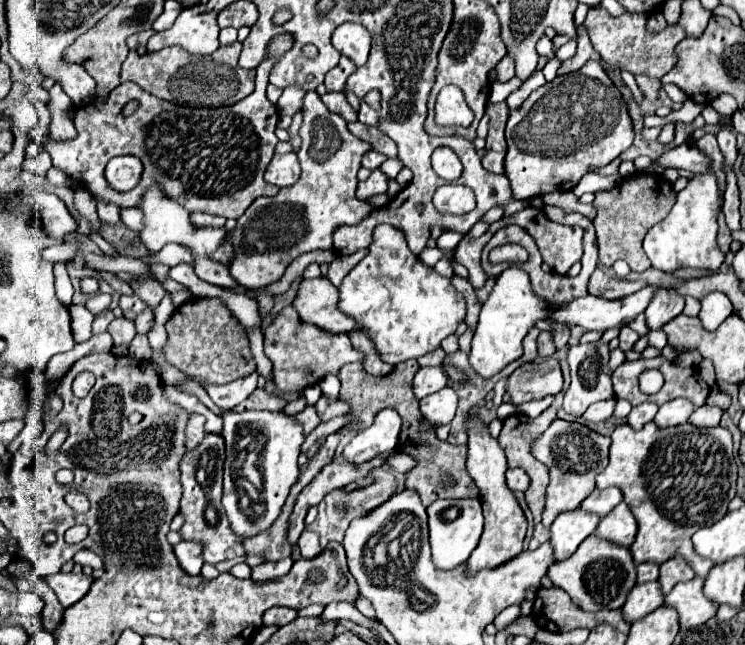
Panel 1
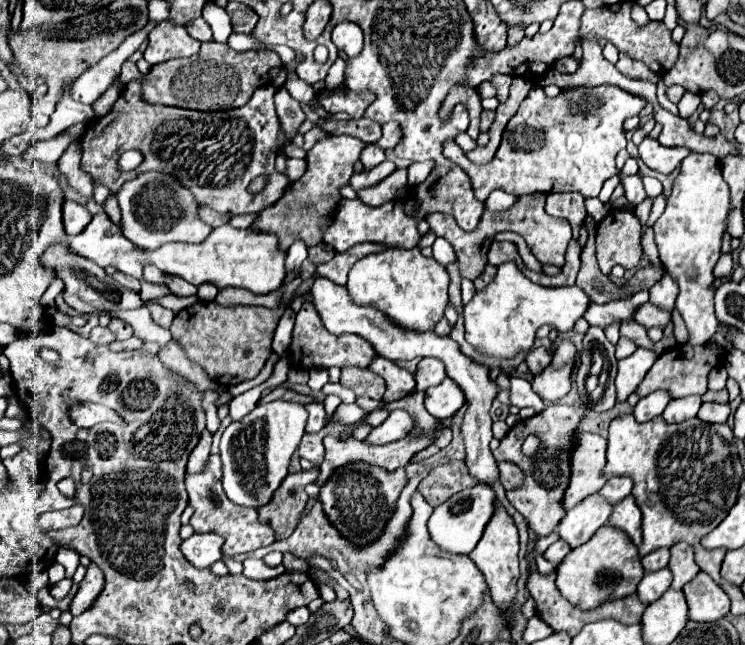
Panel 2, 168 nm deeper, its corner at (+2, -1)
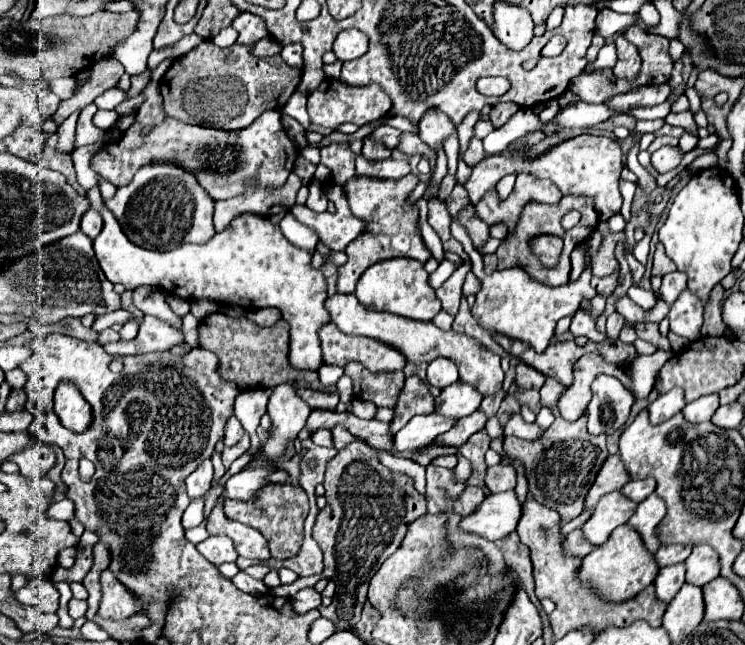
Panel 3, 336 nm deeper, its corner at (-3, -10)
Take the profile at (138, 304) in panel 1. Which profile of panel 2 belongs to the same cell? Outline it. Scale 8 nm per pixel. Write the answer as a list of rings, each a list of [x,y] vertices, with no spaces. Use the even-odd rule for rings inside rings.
[[[54,245],[44,253],[44,263],[46,267],[52,267],[56,271],[56,277],[64,279],[64,291],[68,291],[68,305],[80,313],[94,313],[94,311],[112,311],[116,305],[120,305],[120,309],[138,309],[144,305],[144,301],[140,299],[140,293],[130,291],[126,287],[120,289],[120,285],[106,275],[106,271],[102,267],[98,267],[96,263],[82,259],[78,255],[68,253],[66,247],[62,245]]]

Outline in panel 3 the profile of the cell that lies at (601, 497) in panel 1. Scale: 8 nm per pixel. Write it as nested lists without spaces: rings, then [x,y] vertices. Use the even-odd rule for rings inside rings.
[[[653,478],[631,480],[631,482],[627,482],[627,484],[621,488],[621,492],[625,492],[625,496],[631,498],[631,500],[641,502],[641,500],[645,500],[649,494],[655,492],[655,486],[657,486],[657,484],[655,484]]]

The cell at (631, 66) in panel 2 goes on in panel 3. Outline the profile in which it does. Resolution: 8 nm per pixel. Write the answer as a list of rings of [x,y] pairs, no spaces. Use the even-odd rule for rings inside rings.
[[[617,36],[615,38],[615,46],[617,46],[617,64],[615,64],[615,76],[619,78],[633,78],[639,74],[641,68],[641,56],[637,52],[637,48],[625,40],[625,36]]]

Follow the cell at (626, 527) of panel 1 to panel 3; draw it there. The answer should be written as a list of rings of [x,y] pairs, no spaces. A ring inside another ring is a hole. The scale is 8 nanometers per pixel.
[[[651,494],[647,500],[643,500],[639,504],[637,512],[627,522],[629,526],[633,526],[641,534],[641,538],[645,540],[645,546],[653,554],[661,546],[661,542],[657,538],[657,524],[661,524],[663,518],[665,518],[665,502],[661,502],[661,498],[657,494]]]

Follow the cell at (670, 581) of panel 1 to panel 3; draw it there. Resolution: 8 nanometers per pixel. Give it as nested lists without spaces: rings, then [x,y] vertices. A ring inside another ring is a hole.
[[[697,544],[691,556],[685,560],[687,564],[687,582],[695,586],[705,586],[713,578],[719,576],[719,556],[707,544]]]

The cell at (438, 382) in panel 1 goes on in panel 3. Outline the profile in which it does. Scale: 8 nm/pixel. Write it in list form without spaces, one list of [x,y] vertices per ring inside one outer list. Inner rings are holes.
[[[437,358],[427,366],[427,382],[437,388],[445,388],[459,380],[457,366],[449,358]]]

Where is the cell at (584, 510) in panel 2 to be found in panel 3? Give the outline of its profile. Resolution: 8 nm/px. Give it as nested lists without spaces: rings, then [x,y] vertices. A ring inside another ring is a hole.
[[[619,490],[609,492],[597,502],[593,516],[583,526],[583,532],[593,544],[603,544],[617,526],[625,524],[629,516],[633,516],[633,510],[637,510],[637,502],[629,500]]]

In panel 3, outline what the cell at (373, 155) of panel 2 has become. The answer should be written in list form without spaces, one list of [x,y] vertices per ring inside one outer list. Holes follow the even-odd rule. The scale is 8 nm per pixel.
[[[371,136],[363,138],[363,156],[367,160],[385,160],[391,156],[391,150],[379,144],[379,140],[373,140]]]

